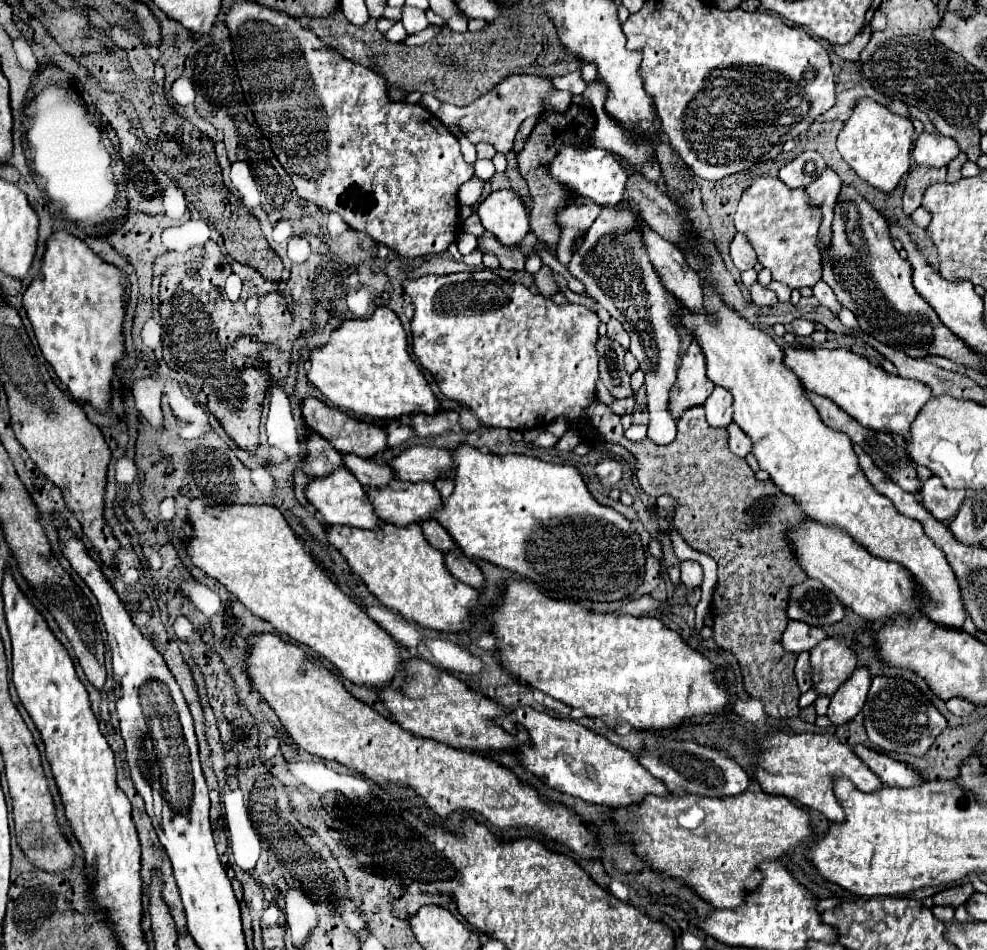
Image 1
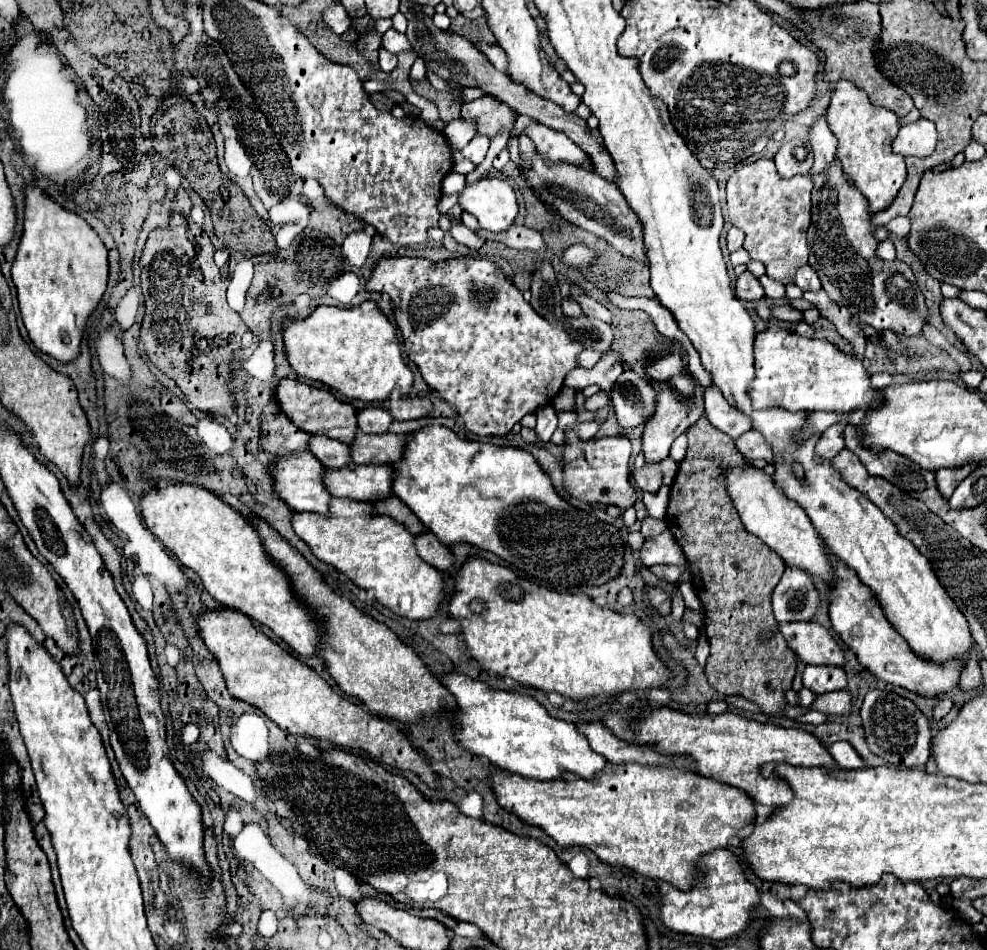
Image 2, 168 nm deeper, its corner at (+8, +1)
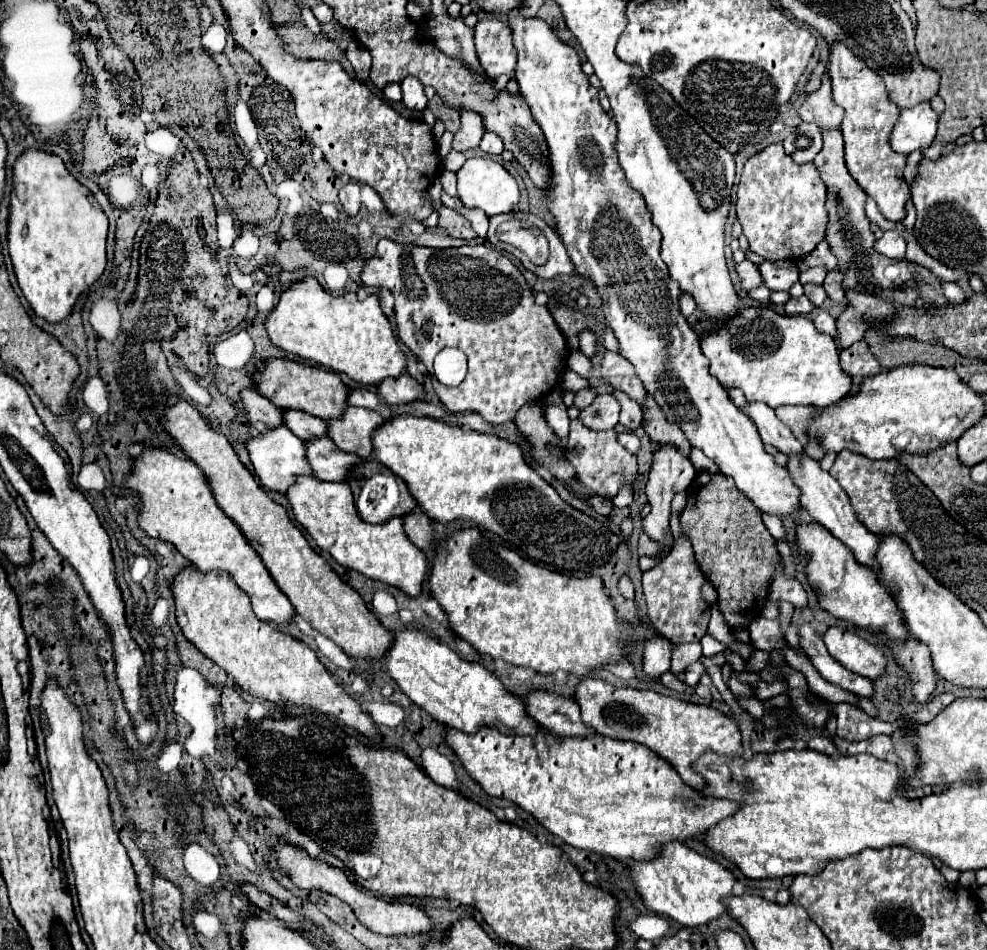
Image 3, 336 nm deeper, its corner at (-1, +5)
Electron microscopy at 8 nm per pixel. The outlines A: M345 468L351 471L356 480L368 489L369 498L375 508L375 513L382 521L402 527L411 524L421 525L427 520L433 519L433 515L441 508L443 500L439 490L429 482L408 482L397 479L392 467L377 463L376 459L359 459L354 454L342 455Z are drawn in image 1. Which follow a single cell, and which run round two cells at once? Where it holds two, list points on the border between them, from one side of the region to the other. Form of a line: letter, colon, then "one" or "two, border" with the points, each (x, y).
A: two, border (396, 479), (389, 485), (370, 487), (368, 489)

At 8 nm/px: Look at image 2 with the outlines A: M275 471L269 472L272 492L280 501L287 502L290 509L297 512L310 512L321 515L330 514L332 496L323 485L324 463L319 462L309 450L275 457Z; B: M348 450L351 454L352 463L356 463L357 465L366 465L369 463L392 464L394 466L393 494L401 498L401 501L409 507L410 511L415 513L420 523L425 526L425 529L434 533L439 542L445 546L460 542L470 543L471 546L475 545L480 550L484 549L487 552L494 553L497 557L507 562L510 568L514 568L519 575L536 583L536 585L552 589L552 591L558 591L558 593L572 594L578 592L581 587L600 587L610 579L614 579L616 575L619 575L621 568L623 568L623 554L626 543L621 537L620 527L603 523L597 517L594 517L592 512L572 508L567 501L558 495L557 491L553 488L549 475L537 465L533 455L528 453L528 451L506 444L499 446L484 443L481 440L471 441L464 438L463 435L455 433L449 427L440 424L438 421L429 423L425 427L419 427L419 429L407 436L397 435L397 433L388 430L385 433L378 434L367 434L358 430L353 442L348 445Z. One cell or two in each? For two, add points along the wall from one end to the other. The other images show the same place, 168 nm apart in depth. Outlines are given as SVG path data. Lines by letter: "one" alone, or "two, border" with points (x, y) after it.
A: one
B: two, border (406, 436), (400, 457), (391, 463)

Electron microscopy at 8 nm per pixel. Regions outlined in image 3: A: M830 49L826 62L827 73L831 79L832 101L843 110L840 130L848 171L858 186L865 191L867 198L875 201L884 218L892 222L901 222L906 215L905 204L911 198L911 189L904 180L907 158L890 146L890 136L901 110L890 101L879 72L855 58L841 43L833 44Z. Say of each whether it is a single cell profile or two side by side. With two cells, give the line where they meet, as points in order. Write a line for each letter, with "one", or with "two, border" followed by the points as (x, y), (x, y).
A: one

